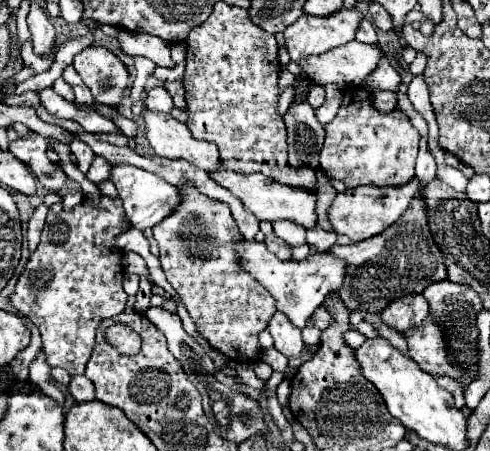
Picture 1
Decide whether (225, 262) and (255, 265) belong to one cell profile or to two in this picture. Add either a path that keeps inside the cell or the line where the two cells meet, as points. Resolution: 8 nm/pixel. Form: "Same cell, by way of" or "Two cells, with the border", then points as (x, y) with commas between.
Two cells, with the border (241, 234), (233, 240), (233, 249), (236, 252), (240, 269), (248, 272), (252, 279), (255, 279), (271, 294), (276, 300), (277, 311)

